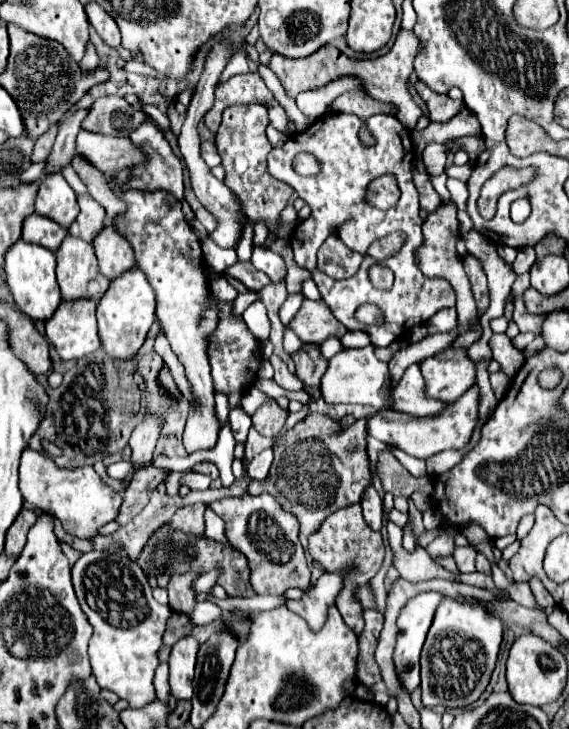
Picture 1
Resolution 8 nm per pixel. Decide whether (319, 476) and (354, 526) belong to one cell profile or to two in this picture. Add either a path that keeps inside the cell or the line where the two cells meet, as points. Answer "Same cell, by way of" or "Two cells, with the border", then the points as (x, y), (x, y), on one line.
Two cells, with the border (306, 550), (309, 545), (310, 535), (318, 532), (322, 523), (330, 515), (344, 507), (361, 504)

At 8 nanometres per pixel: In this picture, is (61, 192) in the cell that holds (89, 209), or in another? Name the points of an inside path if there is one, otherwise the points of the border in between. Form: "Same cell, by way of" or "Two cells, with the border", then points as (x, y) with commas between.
Two cells, with the border (68, 230), (72, 226), (72, 223), (74, 223), (76, 217), (78, 217), (80, 212), (79, 203), (77, 200), (78, 195)

